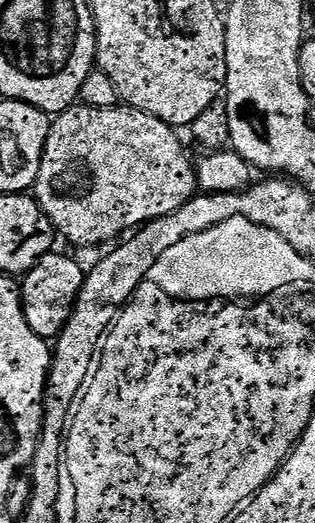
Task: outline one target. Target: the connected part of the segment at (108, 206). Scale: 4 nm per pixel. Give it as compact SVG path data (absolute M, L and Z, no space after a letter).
M73 105L67 111L55 116L52 128L46 141L46 149L42 157L42 165L38 181L34 188L34 198L39 203L40 208L46 213L49 221L56 226L56 234L61 240L69 239L76 247L96 247L99 243L111 244L137 229L153 223L156 219L164 219L167 215L172 215L175 211L180 211L198 195L198 184L196 182L196 168L193 160L188 160L188 155L184 152L184 147L180 144L177 132L170 125L158 121L158 117L150 117L150 113L136 111L127 105L117 105L98 109L97 107L85 107L83 105Z

